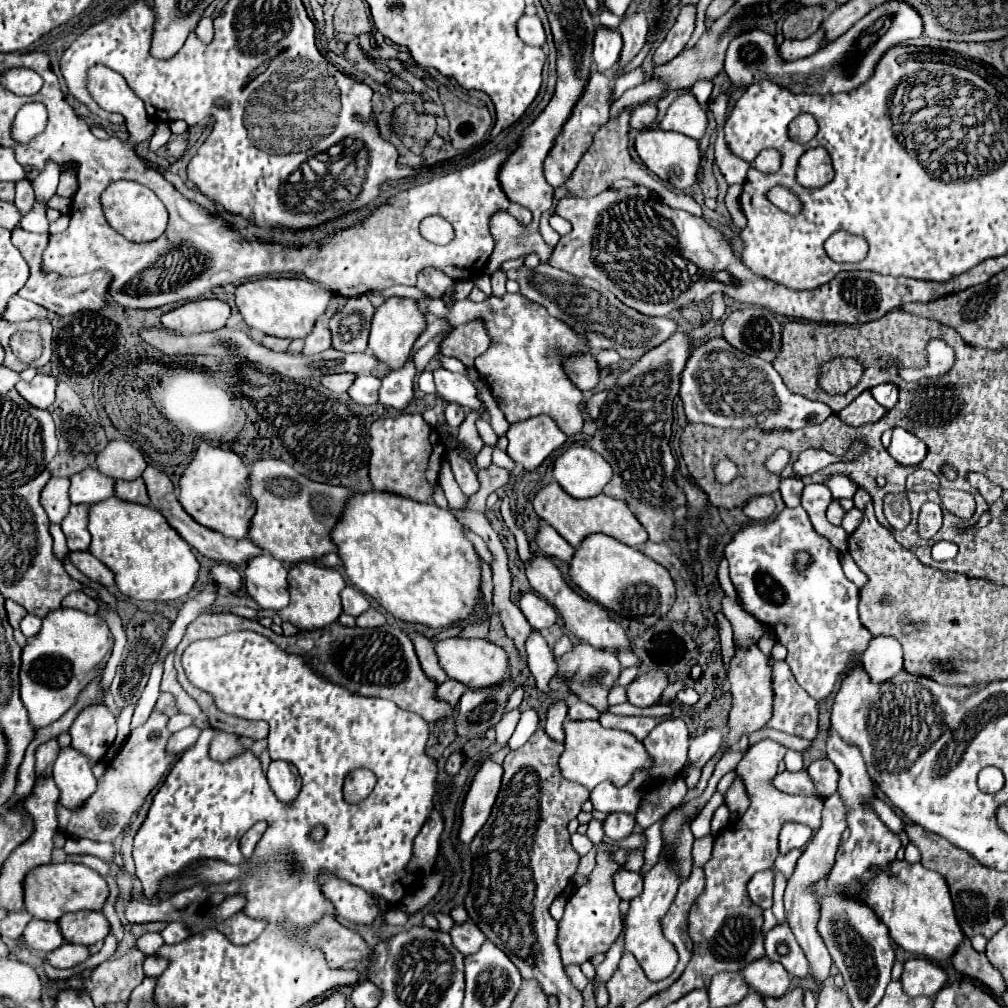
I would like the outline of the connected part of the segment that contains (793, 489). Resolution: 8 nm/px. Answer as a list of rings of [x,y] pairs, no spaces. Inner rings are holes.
[[[798,477],[782,479],[782,483],[780,483],[780,493],[782,493],[782,499],[784,499],[786,507],[798,507],[798,505],[800,505],[802,489],[804,489],[804,483],[802,483]]]

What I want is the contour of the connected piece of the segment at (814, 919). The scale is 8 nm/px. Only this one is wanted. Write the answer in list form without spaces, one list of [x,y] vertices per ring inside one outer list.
[[[834,793],[832,797],[824,799],[824,811],[822,811],[822,827],[818,829],[818,833],[812,837],[810,845],[806,845],[804,853],[798,859],[798,865],[792,873],[792,877],[788,879],[786,885],[786,893],[784,893],[784,909],[786,909],[786,923],[790,925],[790,929],[794,931],[800,947],[804,949],[808,963],[810,963],[810,973],[816,985],[822,985],[828,977],[830,977],[830,967],[832,967],[832,959],[830,953],[824,945],[824,941],[820,939],[818,933],[818,919],[820,919],[820,899],[814,891],[814,883],[818,879],[822,879],[834,865],[834,855],[840,843],[840,837],[844,833],[846,825],[846,815],[848,809],[844,807],[844,801],[840,799],[840,793]]]

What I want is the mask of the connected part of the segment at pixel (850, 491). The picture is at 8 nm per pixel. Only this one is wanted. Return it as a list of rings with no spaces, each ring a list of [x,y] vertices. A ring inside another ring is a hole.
[[[832,475],[826,485],[830,487],[834,499],[852,499],[856,493],[856,485],[846,475]]]

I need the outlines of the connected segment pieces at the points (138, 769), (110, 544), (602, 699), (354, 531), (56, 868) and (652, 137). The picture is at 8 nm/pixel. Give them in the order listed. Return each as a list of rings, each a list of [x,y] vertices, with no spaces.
[[[152,711],[148,721],[132,731],[120,755],[108,765],[104,777],[98,781],[96,793],[84,803],[80,811],[68,811],[58,805],[60,831],[70,837],[84,837],[92,841],[114,841],[130,823],[130,819],[140,811],[146,795],[162,781],[164,773],[176,763],[178,755],[166,751],[166,743],[172,733],[166,729],[168,715],[162,711]]]
[[[110,497],[90,505],[88,529],[92,533],[90,553],[114,571],[116,585],[126,597],[140,601],[176,601],[192,589],[200,569],[196,555],[166,523],[160,511]]]
[[[578,643],[574,645],[574,649],[570,653],[566,653],[564,657],[556,659],[558,665],[560,665],[560,673],[568,673],[570,679],[568,679],[568,689],[582,701],[594,705],[594,707],[600,712],[604,713],[606,707],[608,707],[608,691],[614,687],[622,667],[618,663],[618,657],[614,651],[602,651],[602,649],[594,649],[586,643]]]
[[[380,491],[356,495],[348,501],[340,523],[334,527],[332,541],[338,545],[338,555],[344,561],[350,583],[376,599],[378,605],[382,605],[400,621],[444,629],[468,621],[472,609],[482,603],[482,559],[474,545],[466,539],[464,527],[458,523],[458,519],[448,509],[440,509],[434,503],[418,503]]]
[[[50,863],[32,869],[24,879],[24,907],[30,915],[44,921],[58,921],[64,913],[102,911],[108,901],[108,883],[96,871],[76,863]]]
[[[650,129],[650,131],[642,131],[636,137],[636,151],[638,151],[640,159],[644,161],[644,165],[652,173],[656,173],[660,179],[668,181],[676,189],[688,189],[696,183],[696,177],[698,177],[698,171],[700,171],[700,161],[702,161],[698,141],[688,139],[686,135],[680,135],[680,133]]]

